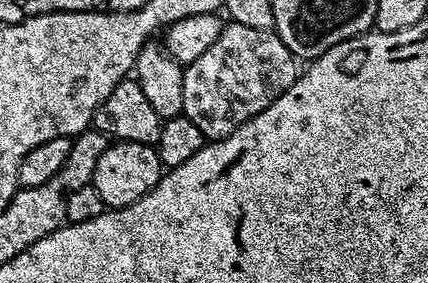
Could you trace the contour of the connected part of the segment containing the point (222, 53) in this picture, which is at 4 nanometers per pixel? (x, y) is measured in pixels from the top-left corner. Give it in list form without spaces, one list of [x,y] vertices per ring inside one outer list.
[[[227,22],[215,43],[196,61],[185,64],[182,114],[200,128],[206,140],[223,139],[256,117],[256,113],[268,109],[276,97],[296,82],[299,74],[293,53],[273,29],[252,29],[252,25]]]

